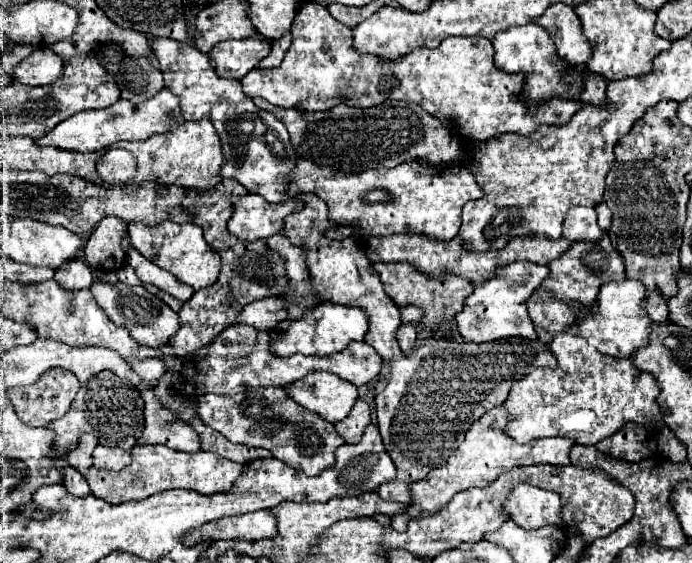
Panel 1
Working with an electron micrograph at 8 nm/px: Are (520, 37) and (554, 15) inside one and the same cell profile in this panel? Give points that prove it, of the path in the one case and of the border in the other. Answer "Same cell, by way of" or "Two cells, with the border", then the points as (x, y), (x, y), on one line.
Two cells, with the border (534, 22), (550, 34), (558, 57), (569, 62), (573, 68), (580, 68)

